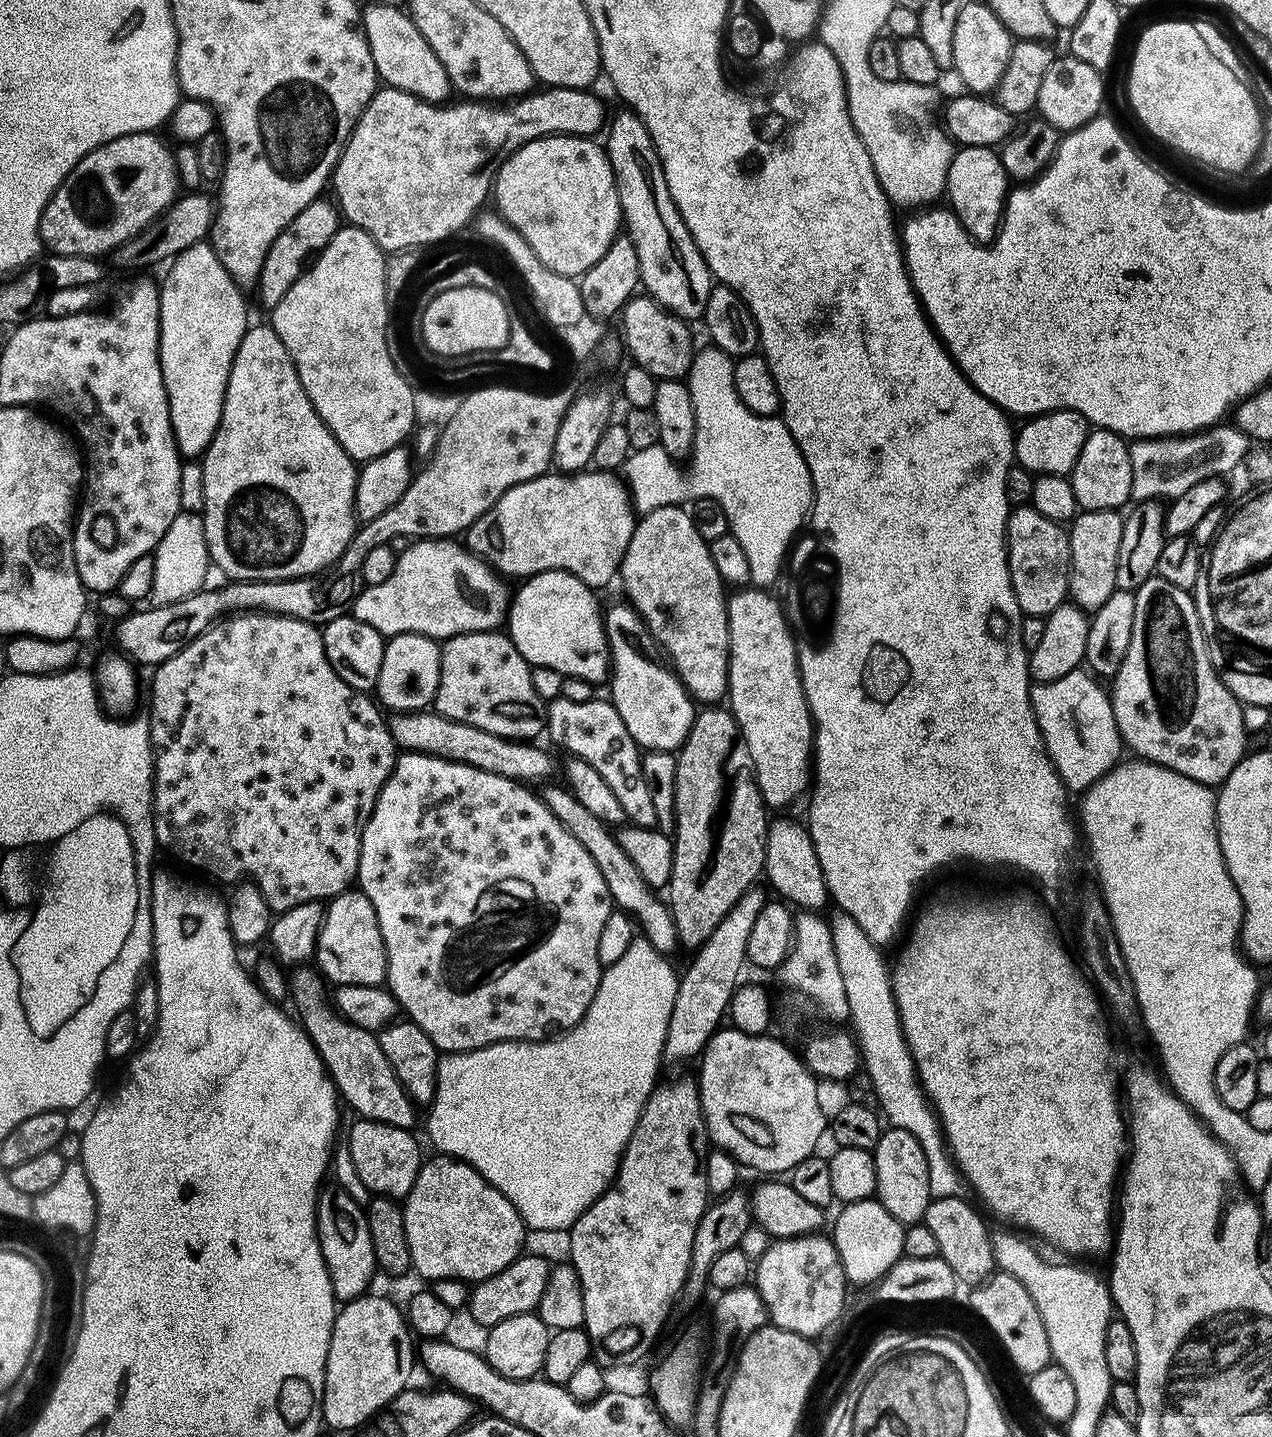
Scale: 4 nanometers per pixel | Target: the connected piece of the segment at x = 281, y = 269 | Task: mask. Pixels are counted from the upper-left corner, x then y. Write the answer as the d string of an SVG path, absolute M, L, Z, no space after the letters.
M321 198L315 200L282 234L278 234L278 242L270 246L270 254L266 254L266 266L262 266L262 274L258 291L260 291L260 300L268 307L268 310L274 310L294 290L294 286L303 278L306 269L319 257L320 253L327 250L330 242L340 233L342 227L342 217L340 209L331 199Z

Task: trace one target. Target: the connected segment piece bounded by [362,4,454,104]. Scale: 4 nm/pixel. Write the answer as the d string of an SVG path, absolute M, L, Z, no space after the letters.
M372 4L363 9L362 15L370 54L374 54L376 75L387 87L414 94L431 104L444 104L449 99L447 96L453 95L452 80L446 66L442 66L438 54L434 54L430 42L422 38L422 30L418 30L405 9L403 12L402 9L391 8L388 4Z

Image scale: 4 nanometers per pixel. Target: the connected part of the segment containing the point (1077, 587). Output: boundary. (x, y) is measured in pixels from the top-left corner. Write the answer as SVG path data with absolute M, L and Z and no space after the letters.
M1081 511L1070 525L1070 550L1072 551L1071 599L1076 607L1089 614L1096 613L1118 591L1119 550L1125 517L1119 511Z

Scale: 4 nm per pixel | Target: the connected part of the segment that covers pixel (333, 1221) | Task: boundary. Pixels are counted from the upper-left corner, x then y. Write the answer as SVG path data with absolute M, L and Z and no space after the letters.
M325 1187L320 1193L320 1205L316 1215L318 1222L318 1238L322 1246L322 1258L326 1258L326 1266L330 1274L330 1282L334 1286L337 1301L356 1300L359 1296L369 1295L372 1279L378 1276L378 1265L374 1254L374 1238L370 1238L370 1222L367 1211L348 1192L340 1188Z

